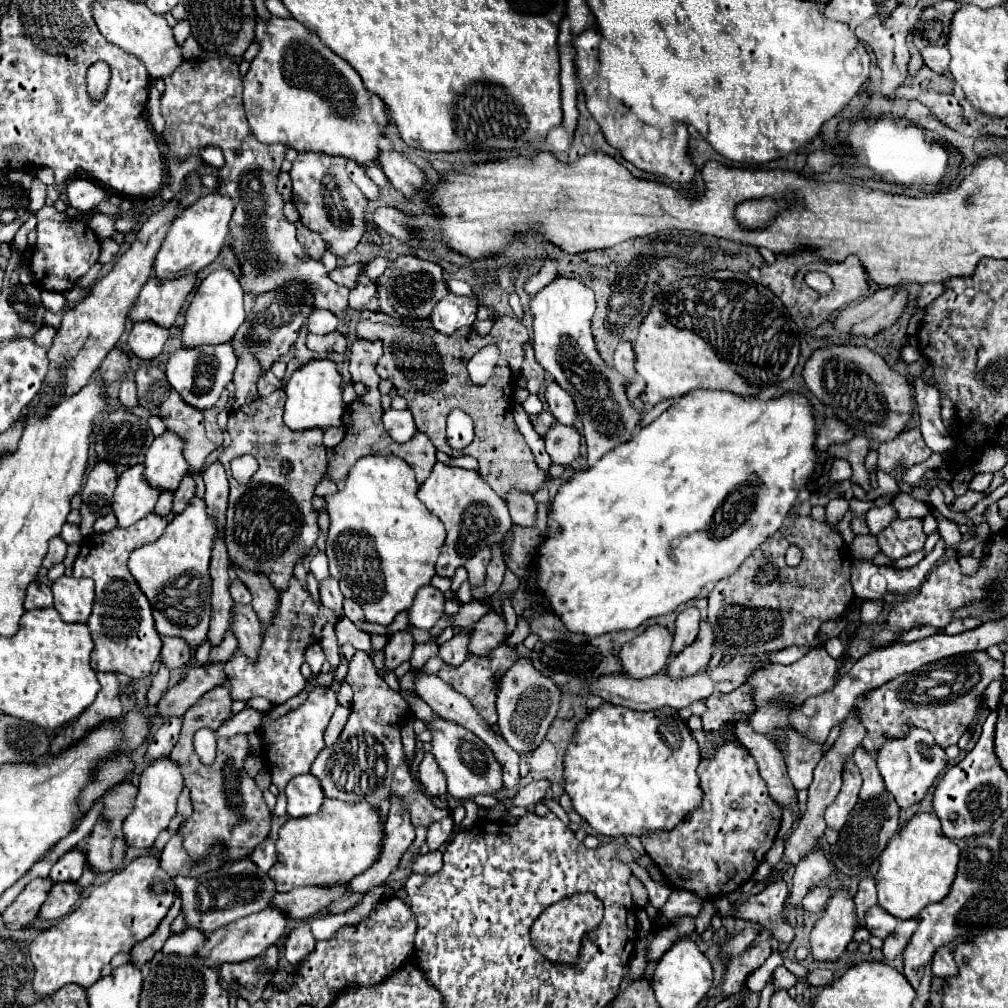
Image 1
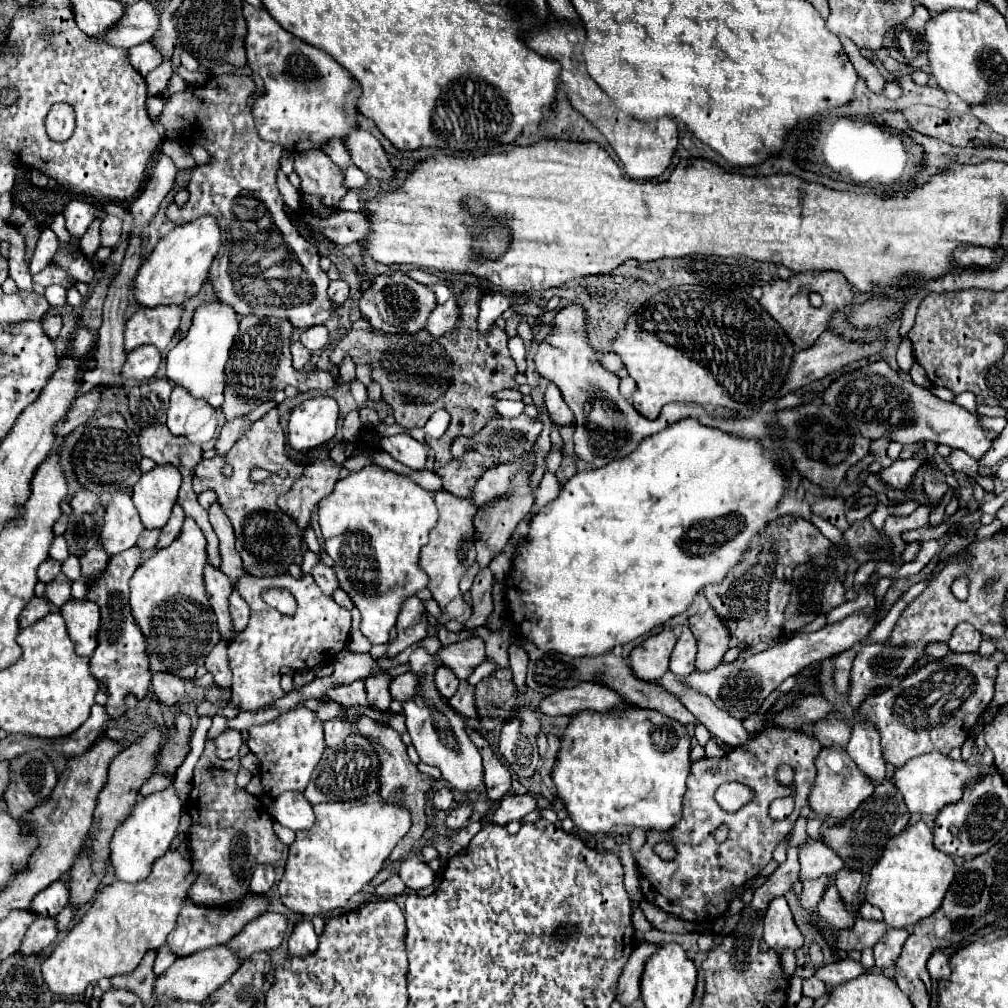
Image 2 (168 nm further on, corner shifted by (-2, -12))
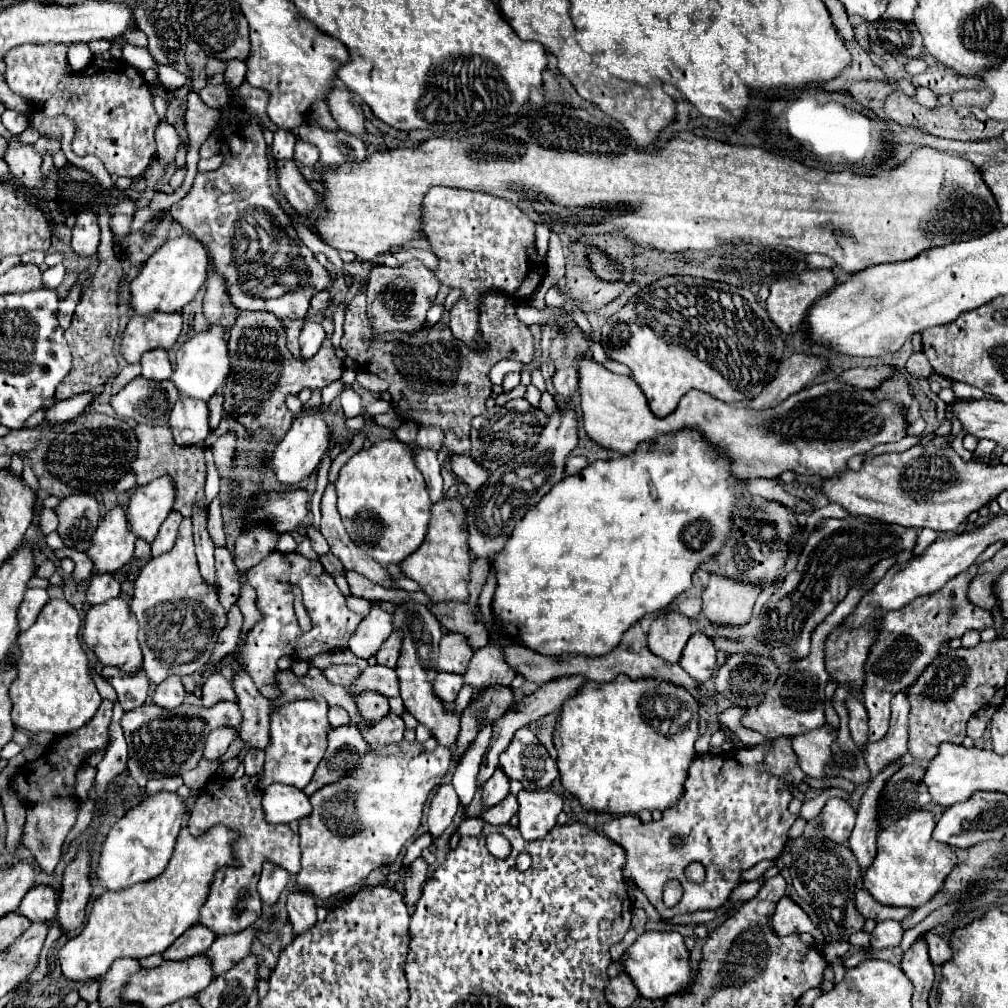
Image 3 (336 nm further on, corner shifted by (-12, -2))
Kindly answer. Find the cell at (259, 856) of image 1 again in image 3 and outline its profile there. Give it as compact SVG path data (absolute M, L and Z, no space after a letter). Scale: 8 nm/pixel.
M267 864L267 866L263 868L263 874L261 874L259 884L257 884L261 902L273 906L273 904L279 900L281 892L285 890L287 882L289 882L289 874L287 874L283 868L277 868L277 866Z

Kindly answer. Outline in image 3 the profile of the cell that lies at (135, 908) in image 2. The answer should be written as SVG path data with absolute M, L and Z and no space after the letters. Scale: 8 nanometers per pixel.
M223 824L213 826L207 834L197 838L183 828L175 854L159 878L119 890L119 894L105 892L99 896L81 934L67 940L67 944L59 950L59 962L65 978L77 982L97 980L117 958L139 960L151 954L163 954L187 928L197 924L199 910L209 896L215 872L225 866L239 866L239 858L233 852L235 838L239 838L239 832Z

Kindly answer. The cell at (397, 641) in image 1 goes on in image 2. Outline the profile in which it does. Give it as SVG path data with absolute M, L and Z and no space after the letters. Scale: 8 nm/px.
M379 674L375 678L365 680L365 690L367 690L369 702L373 702L373 708L389 710L389 704L391 704L389 684L391 684L391 680L393 680L391 674Z

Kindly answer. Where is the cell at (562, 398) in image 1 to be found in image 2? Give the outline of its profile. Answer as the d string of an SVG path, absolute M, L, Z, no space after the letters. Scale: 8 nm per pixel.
M549 384L547 386L547 392L545 392L545 406L549 410L549 416L551 420L559 426L559 428L567 428L567 426L573 426L573 412L569 410L569 406L561 400L561 392L557 392L557 386L555 384Z

